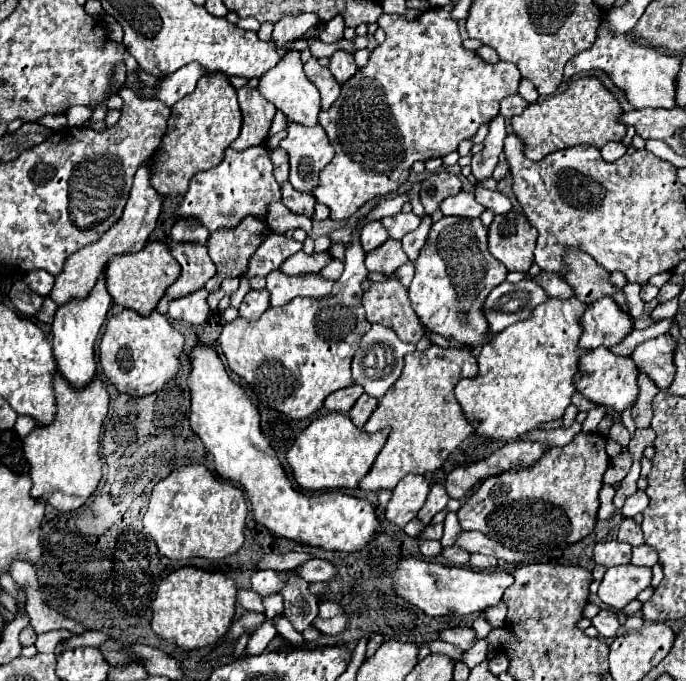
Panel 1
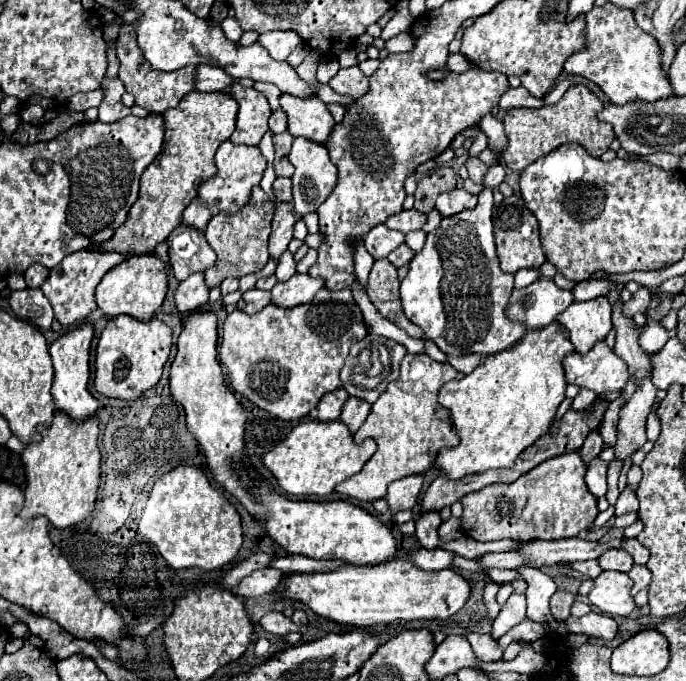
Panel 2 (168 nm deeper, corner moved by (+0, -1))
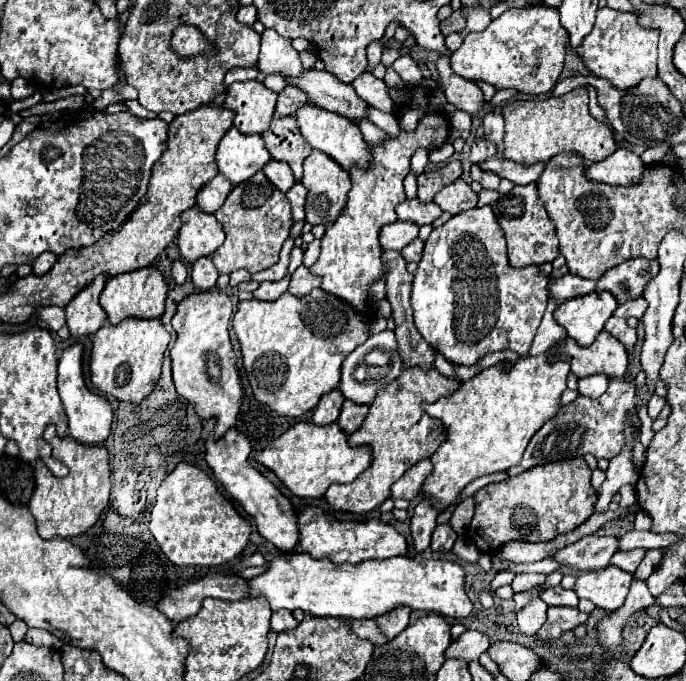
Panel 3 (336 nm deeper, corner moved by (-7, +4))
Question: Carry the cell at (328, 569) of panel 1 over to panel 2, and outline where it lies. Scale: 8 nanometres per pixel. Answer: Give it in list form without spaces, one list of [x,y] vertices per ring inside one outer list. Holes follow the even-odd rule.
[[[268,567],[244,577],[234,591],[236,595],[244,595],[244,597],[268,597],[278,591],[282,581],[284,581],[284,573]]]

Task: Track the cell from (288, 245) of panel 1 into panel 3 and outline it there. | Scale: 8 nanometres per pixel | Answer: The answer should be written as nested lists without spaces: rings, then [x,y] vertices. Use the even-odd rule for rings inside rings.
[[[297,182],[297,184],[287,192],[287,198],[289,198],[291,208],[293,208],[293,220],[303,220],[303,218],[305,218],[305,212],[303,212],[305,196],[307,196],[307,188],[305,188],[301,182]]]

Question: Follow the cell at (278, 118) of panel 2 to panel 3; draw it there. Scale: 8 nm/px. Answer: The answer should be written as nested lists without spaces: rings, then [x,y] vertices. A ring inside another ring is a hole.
[[[287,84],[281,92],[279,92],[279,100],[277,100],[277,112],[283,116],[295,114],[301,106],[305,106],[307,102],[307,94],[303,90],[299,90],[295,84]]]

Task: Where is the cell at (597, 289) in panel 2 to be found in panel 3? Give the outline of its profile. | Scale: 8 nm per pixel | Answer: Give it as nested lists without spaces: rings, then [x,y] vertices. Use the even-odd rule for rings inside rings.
[[[631,258],[619,266],[613,266],[599,278],[597,290],[613,292],[617,302],[627,302],[631,298],[641,298],[647,282],[659,274],[659,262],[647,258]]]

